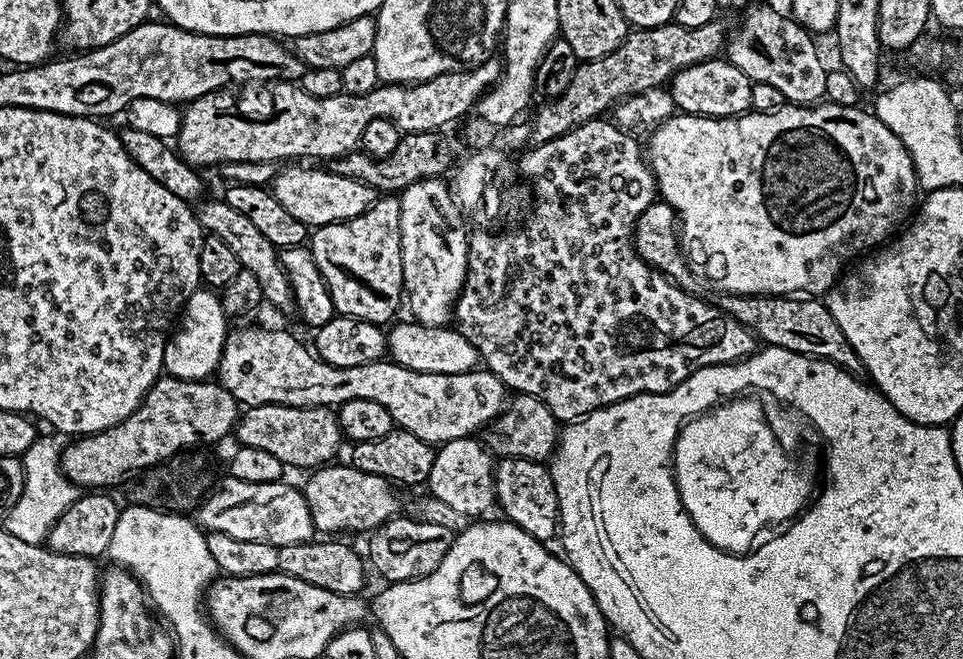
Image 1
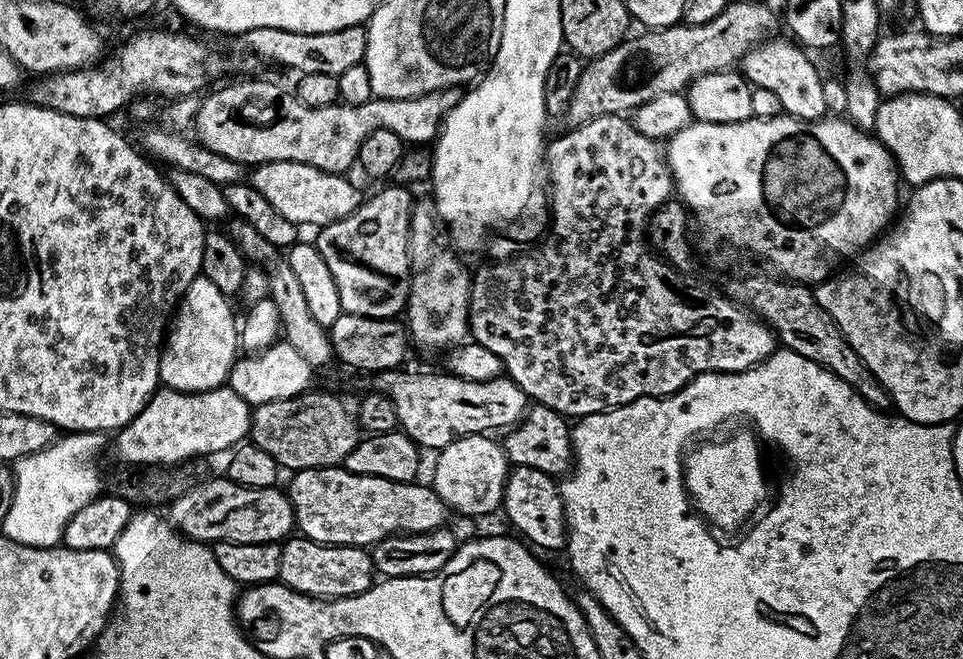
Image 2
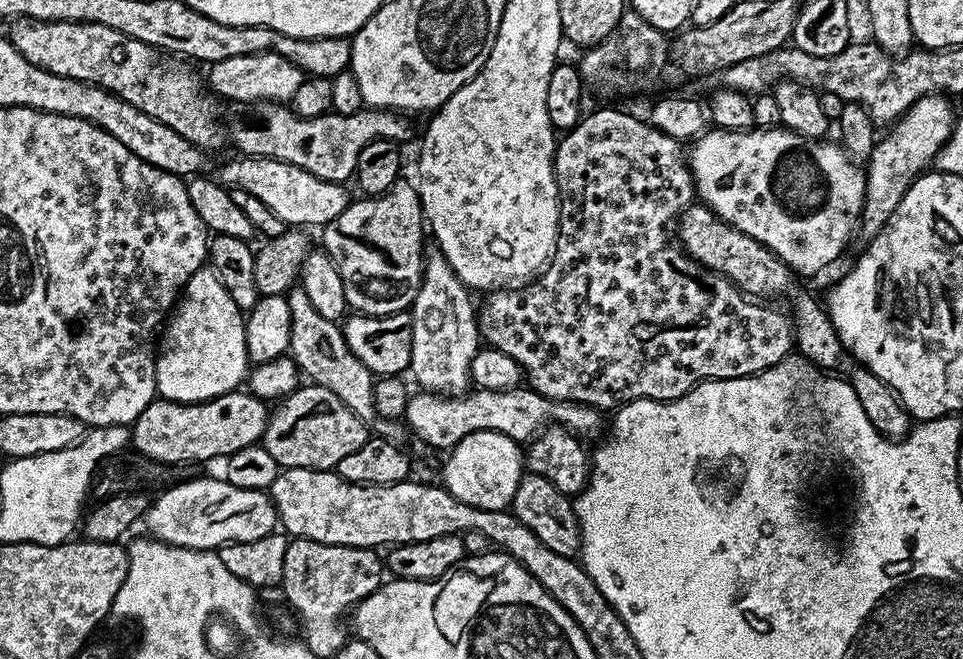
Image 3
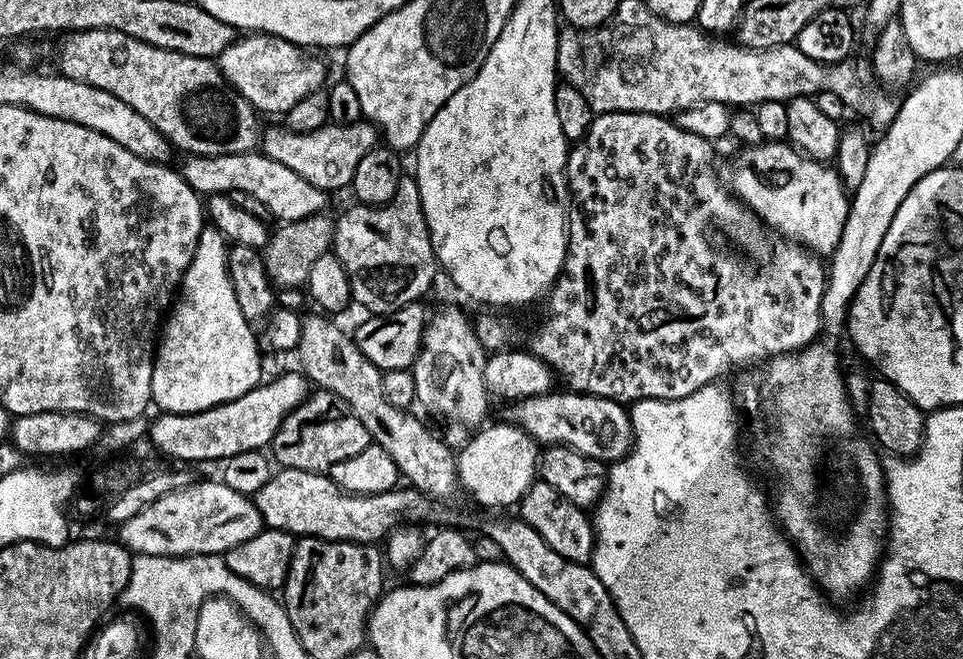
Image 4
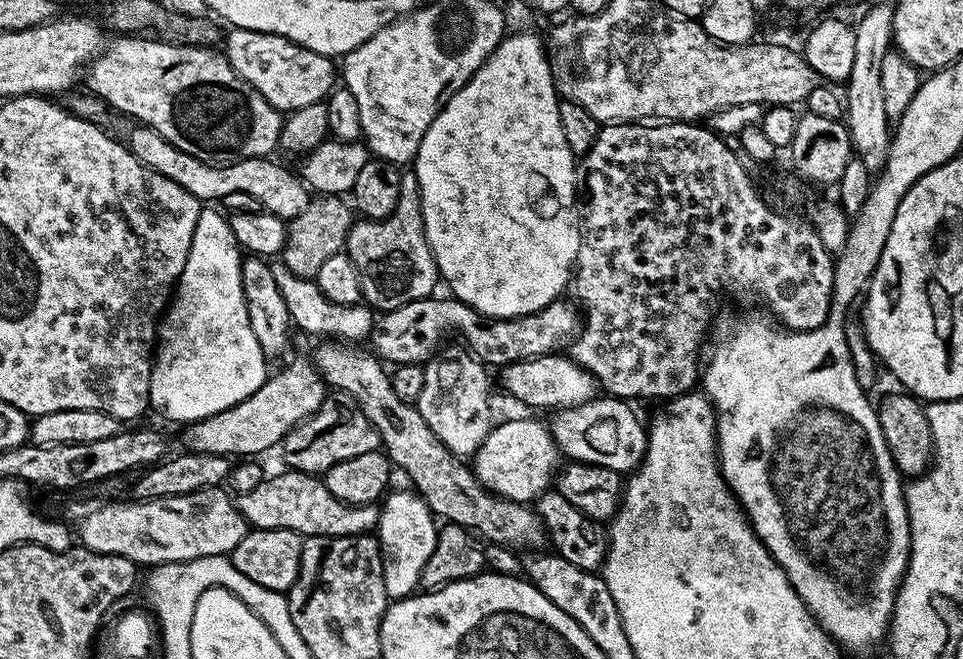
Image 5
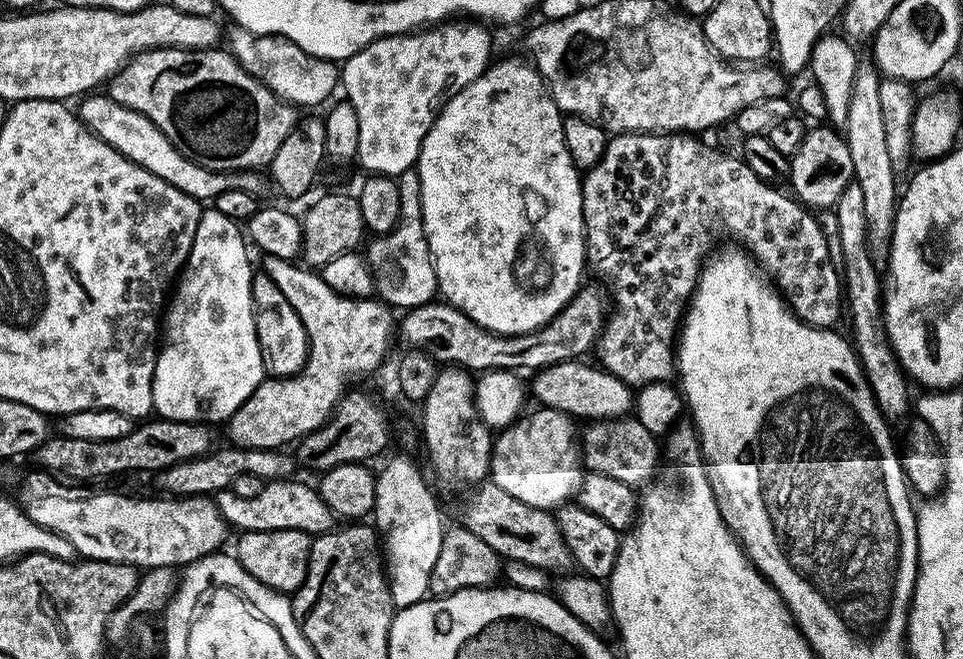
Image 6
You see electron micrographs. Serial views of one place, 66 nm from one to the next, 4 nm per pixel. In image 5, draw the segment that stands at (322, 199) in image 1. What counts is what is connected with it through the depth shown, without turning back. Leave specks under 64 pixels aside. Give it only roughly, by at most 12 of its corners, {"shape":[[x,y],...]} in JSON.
{"shape":[[136,126],[128,149],[201,202],[251,194],[287,222],[310,189],[272,158],[211,164]]}

